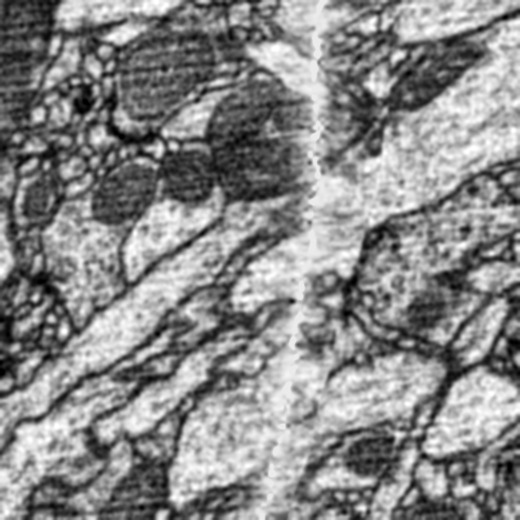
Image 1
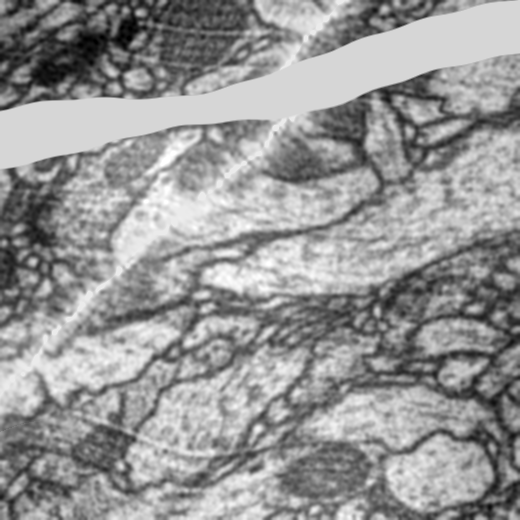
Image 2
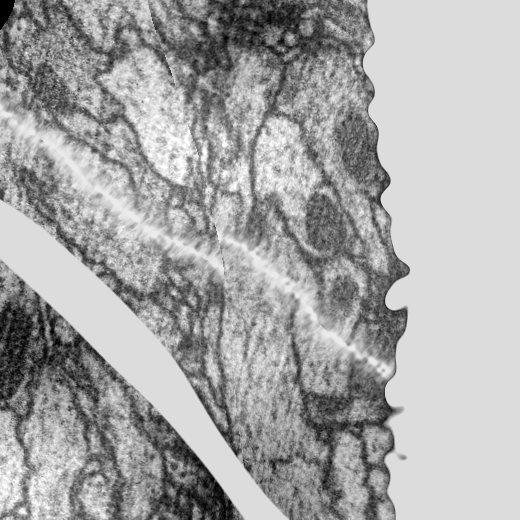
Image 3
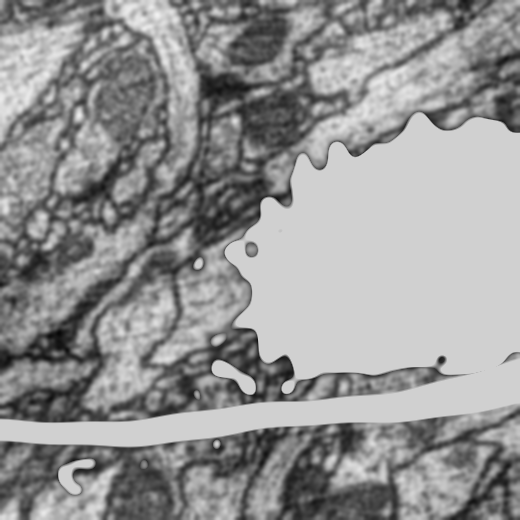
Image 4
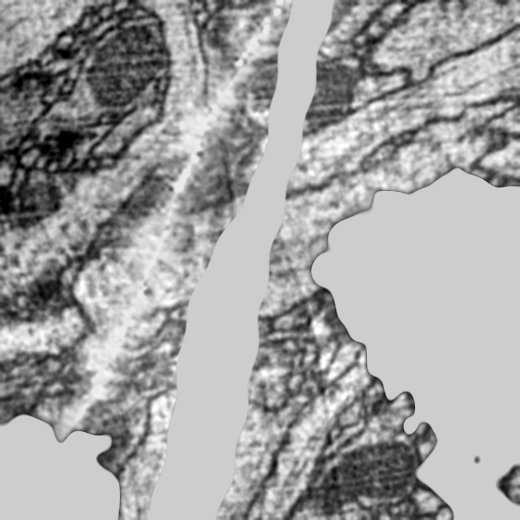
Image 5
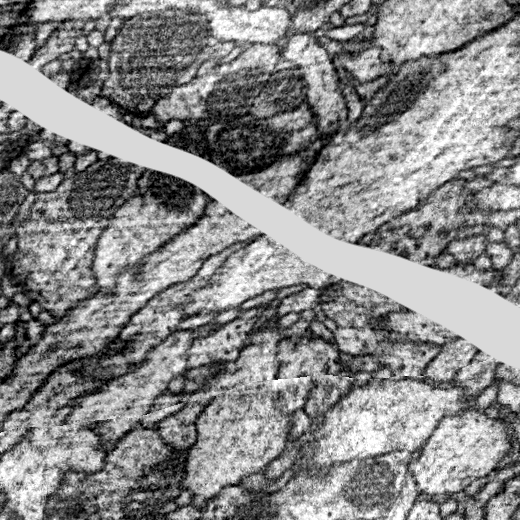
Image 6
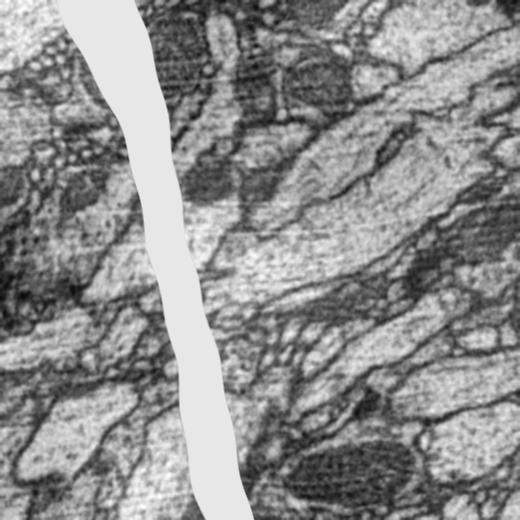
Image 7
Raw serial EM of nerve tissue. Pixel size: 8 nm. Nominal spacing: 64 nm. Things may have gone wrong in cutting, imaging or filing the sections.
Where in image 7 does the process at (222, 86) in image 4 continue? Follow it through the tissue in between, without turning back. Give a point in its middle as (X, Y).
(322, 7)

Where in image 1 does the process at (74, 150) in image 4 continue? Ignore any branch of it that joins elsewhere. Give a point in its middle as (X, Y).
(155, 77)

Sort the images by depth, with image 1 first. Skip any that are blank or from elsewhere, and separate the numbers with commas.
1, 6, 2, 3, 7, 5, 4

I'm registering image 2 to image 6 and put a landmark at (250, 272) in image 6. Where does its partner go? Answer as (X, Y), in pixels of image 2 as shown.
(293, 267)

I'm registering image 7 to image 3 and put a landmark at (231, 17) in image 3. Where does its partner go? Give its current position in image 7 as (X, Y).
(15, 373)

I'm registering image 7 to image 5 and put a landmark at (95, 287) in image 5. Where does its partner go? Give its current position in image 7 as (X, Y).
(105, 291)

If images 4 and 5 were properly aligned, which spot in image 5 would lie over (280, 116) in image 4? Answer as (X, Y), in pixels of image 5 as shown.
(325, 95)

